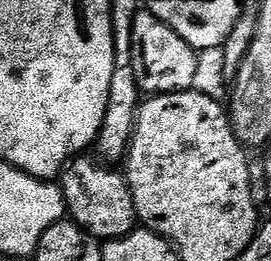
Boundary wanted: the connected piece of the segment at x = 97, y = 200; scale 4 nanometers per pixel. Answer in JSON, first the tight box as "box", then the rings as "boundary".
{"box":[58,158,138,242],"boundary":[[[77,158],[68,167],[60,173],[58,183],[62,194],[64,195],[67,215],[76,225],[84,231],[89,237],[97,236],[100,242],[109,240],[121,240],[124,236],[129,236],[137,231],[138,221],[136,219],[136,207],[132,192],[128,189],[128,181],[123,171],[118,171],[115,167],[101,162],[99,159],[84,160],[88,158]]]}

